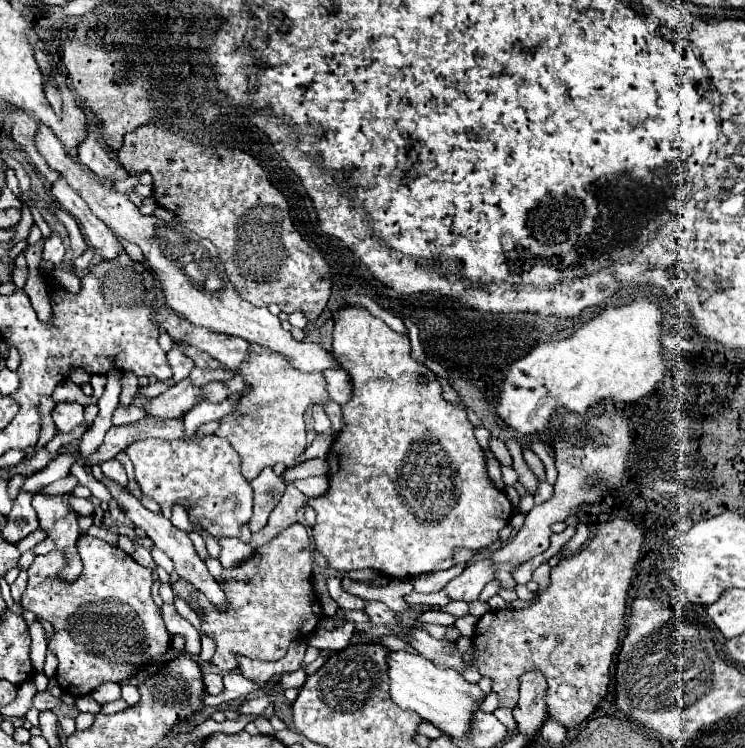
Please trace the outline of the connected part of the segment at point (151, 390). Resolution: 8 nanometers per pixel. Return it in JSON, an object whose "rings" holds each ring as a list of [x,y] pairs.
{"rings":[[[158,381],[158,383],[150,383],[148,387],[140,387],[140,395],[148,395],[148,397],[156,397],[160,393],[164,393],[166,389],[170,389],[172,385],[168,381]]]}

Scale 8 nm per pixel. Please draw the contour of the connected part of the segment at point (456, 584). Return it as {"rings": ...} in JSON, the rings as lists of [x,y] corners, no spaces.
{"rings":[[[490,557],[476,559],[464,569],[462,575],[454,577],[444,591],[450,595],[450,599],[460,599],[468,603],[476,601],[484,585],[496,577],[496,571],[498,571],[498,565],[494,565],[494,559]]]}

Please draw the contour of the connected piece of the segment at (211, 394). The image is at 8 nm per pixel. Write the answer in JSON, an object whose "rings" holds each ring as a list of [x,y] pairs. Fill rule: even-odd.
{"rings":[[[211,382],[202,387],[201,401],[208,399],[212,403],[221,403],[228,396],[228,389],[222,382]]]}

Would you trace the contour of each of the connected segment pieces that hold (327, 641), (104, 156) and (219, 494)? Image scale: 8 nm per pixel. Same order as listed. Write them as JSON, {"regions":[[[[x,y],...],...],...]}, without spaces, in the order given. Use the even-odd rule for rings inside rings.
{"regions":[[[[344,621],[332,633],[310,633],[308,643],[318,647],[318,649],[338,651],[338,649],[342,649],[342,647],[346,647],[350,643],[354,631],[356,631],[356,623],[354,621]]],[[[88,117],[86,119],[86,139],[76,149],[78,161],[82,165],[86,165],[90,171],[102,175],[102,179],[108,179],[108,181],[128,177],[124,167],[108,157],[108,153],[104,151],[100,139],[102,139],[100,127],[92,121],[92,117]]],[[[192,435],[190,439],[140,439],[126,447],[126,453],[134,465],[136,481],[140,483],[144,495],[152,497],[156,503],[172,501],[176,505],[178,499],[188,499],[190,507],[184,507],[190,523],[212,535],[214,539],[222,537],[240,537],[240,527],[248,525],[252,519],[252,487],[242,477],[240,471],[240,455],[232,449],[232,445],[226,439],[220,439],[218,435]]]]}

